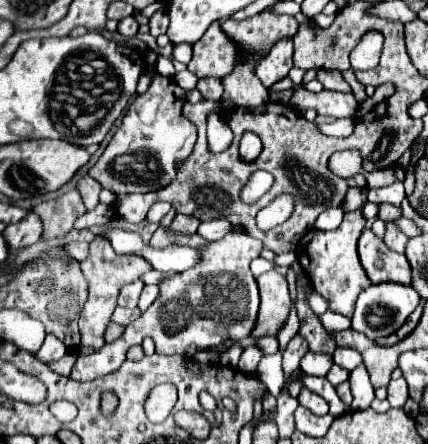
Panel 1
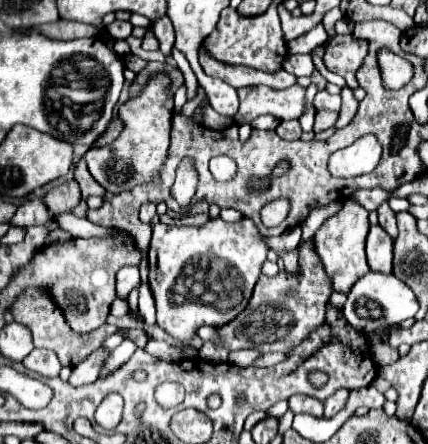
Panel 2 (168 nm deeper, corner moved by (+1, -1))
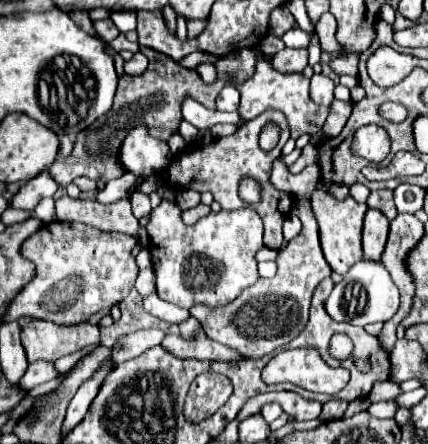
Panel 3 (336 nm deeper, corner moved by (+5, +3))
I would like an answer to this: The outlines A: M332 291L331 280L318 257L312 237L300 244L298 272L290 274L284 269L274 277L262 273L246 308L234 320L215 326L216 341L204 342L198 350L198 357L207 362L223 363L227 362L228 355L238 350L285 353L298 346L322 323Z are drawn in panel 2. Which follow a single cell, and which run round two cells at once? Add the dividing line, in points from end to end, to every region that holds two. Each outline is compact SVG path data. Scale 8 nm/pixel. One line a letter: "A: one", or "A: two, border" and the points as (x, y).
A: one

